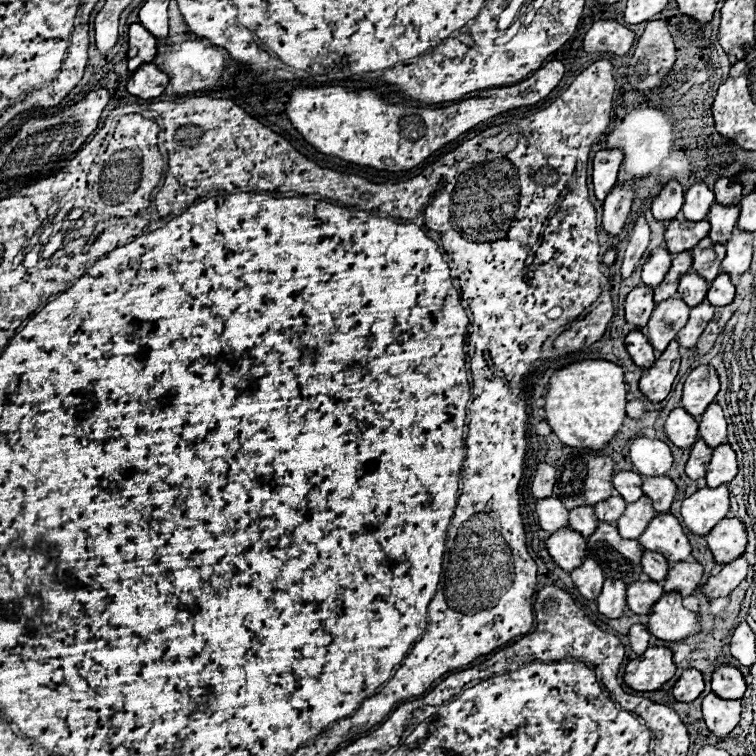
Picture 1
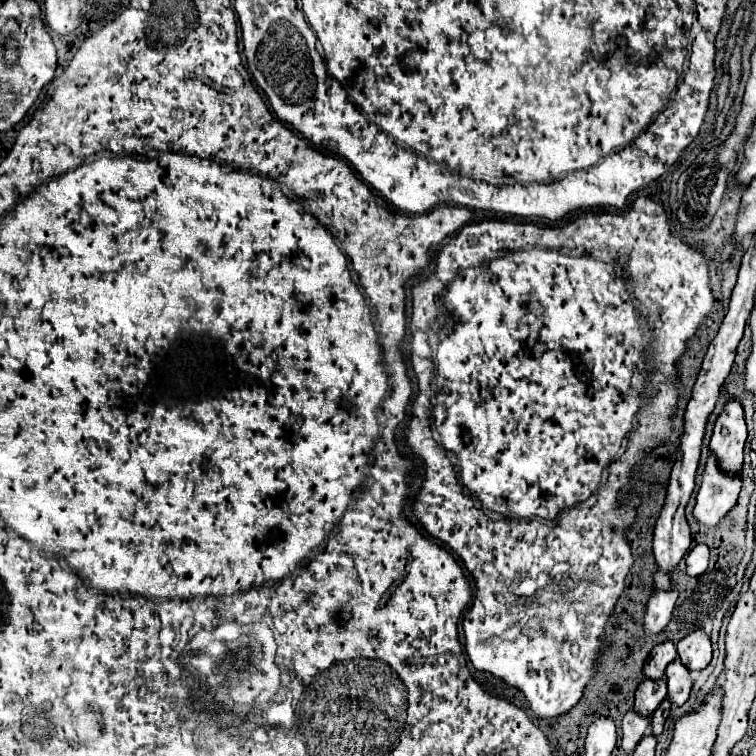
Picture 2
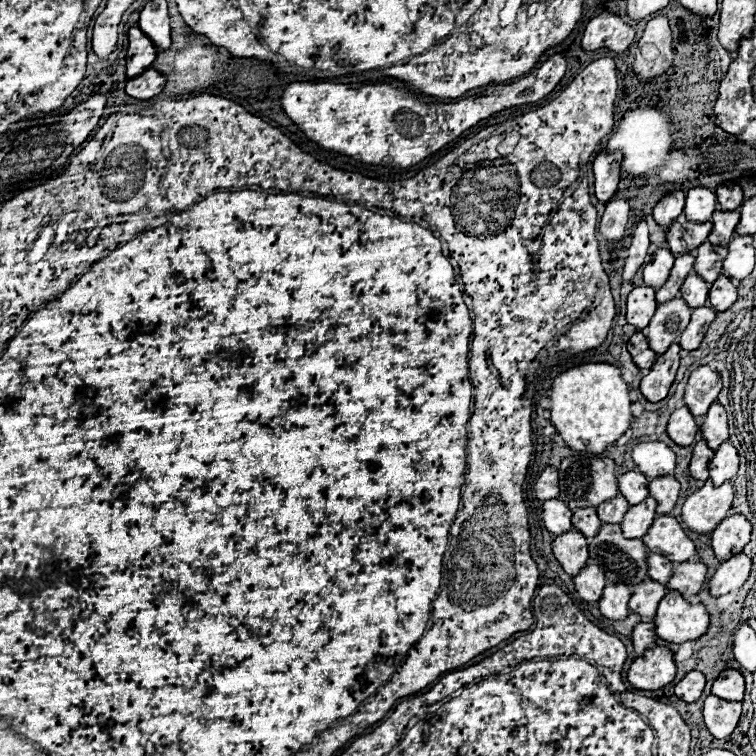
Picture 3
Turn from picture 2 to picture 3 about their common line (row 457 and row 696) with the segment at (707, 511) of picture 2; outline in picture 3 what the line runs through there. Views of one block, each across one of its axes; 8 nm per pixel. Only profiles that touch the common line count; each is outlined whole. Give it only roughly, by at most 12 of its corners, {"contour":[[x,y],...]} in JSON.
{"contour":[[712,694],[704,700],[704,722],[714,738],[730,736],[742,714],[740,702]]}

